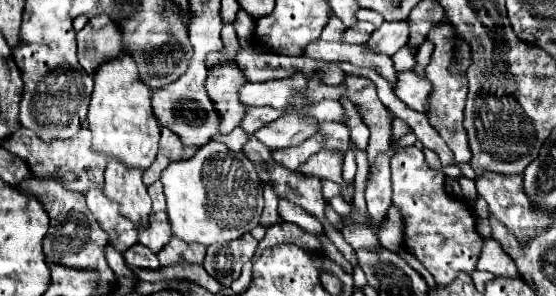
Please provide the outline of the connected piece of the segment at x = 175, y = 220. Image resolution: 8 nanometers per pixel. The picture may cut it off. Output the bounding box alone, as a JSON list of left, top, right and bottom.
[161,148,263,246]

